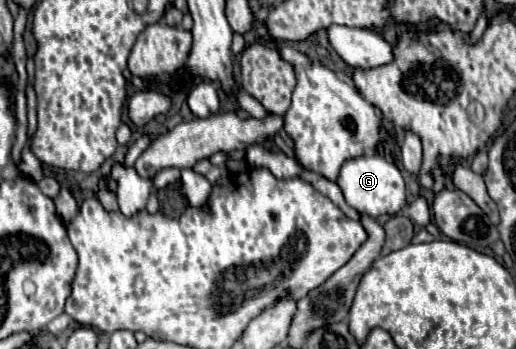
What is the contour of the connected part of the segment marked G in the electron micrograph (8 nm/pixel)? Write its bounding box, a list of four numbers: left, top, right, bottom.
[336,154,406,218]

